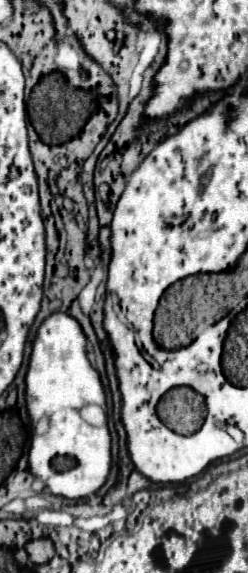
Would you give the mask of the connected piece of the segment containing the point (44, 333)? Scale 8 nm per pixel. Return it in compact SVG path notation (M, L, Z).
M52 313L36 331L26 371L26 401L34 421L28 451L30 473L42 479L52 495L82 499L96 493L110 471L110 433L84 423L80 409L88 403L104 405L106 397L100 375L86 357L86 337L78 321L66 313Z

